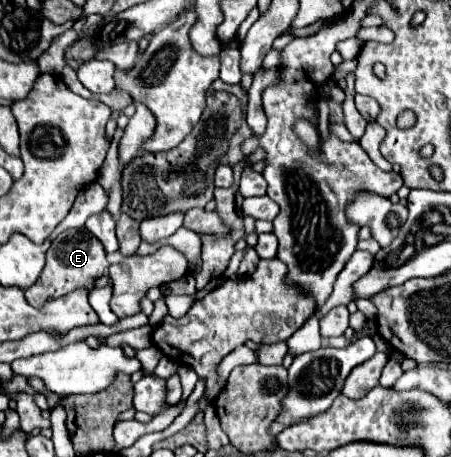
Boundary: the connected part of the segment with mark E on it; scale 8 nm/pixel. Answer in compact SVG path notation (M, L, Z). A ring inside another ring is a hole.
M85 228L75 230L71 234L69 230L65 230L51 242L51 248L47 250L47 264L39 280L33 286L25 288L25 298L31 306L41 308L49 300L65 296L75 288L81 288L81 286L93 288L93 280L103 274L109 274L109 262L105 258L103 244L99 244L99 240L95 240L95 236L91 236Z

